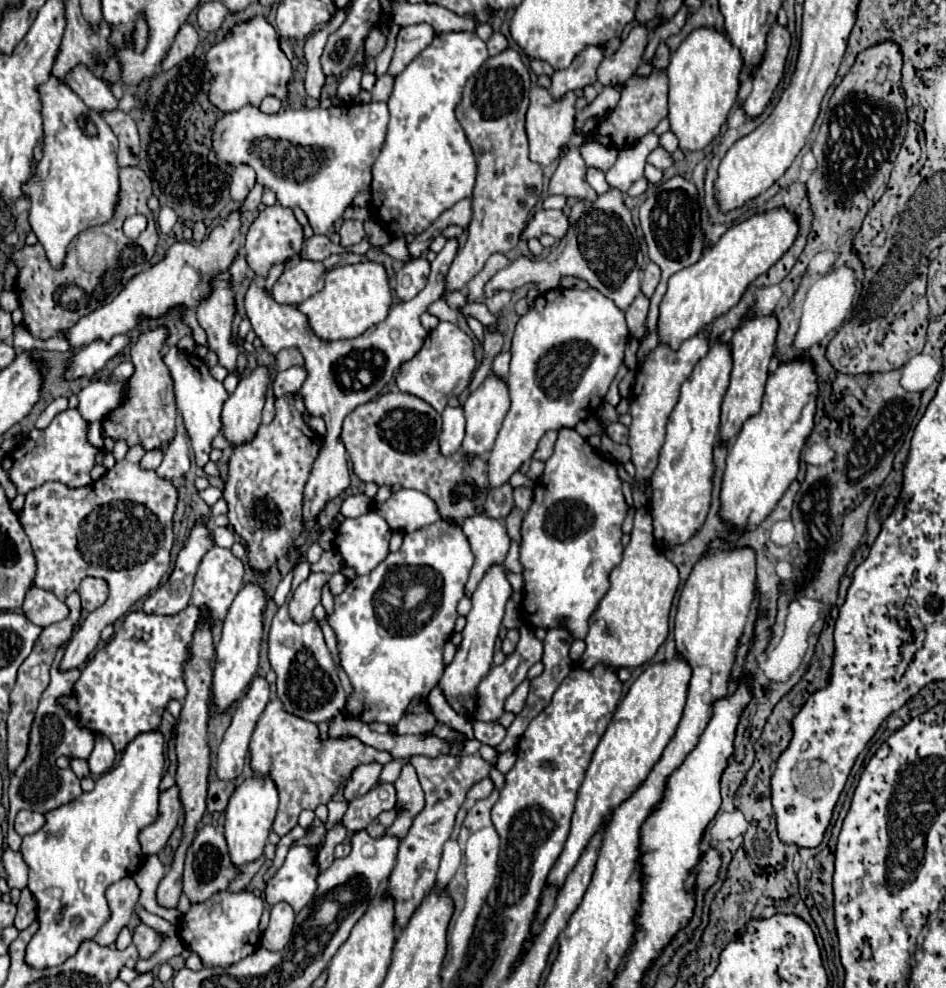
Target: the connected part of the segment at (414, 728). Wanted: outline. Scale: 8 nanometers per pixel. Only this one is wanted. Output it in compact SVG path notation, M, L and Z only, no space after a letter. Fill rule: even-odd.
M420 712L420 714L404 714L402 720L392 728L390 734L422 734L436 726L436 718L432 712Z

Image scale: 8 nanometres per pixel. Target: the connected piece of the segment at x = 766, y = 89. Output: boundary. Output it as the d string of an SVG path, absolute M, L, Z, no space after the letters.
M774 24L766 40L764 58L752 74L752 84L754 84L752 92L744 102L744 114L748 118L752 120L758 118L764 112L766 104L770 102L778 82L782 80L788 48L790 48L790 32L784 26Z

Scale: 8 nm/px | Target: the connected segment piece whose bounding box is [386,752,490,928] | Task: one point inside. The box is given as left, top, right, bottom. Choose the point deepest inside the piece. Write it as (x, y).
(445, 780)

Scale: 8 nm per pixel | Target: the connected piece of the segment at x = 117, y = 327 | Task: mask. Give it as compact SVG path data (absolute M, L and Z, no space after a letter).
M232 212L226 220L226 226L216 226L210 232L210 238L206 238L198 248L194 248L194 244L190 244L190 242L172 244L166 258L162 262L154 264L152 268L148 268L146 272L140 272L138 276L134 276L126 284L126 288L120 292L120 296L116 296L116 300L112 300L112 304L98 308L90 316L84 316L84 320L80 320L80 324L76 324L76 328L70 328L66 334L70 344L74 348L78 348L78 346L90 344L96 338L110 340L116 334L130 332L138 324L140 316L158 318L158 316L166 314L168 308L184 304L186 306L184 320L192 328L192 336L194 336L196 344L208 346L206 332L198 326L194 312L196 312L198 302L208 294L210 276L218 270L228 270L228 266L232 264L242 242L244 242L244 236L240 234L240 214Z

